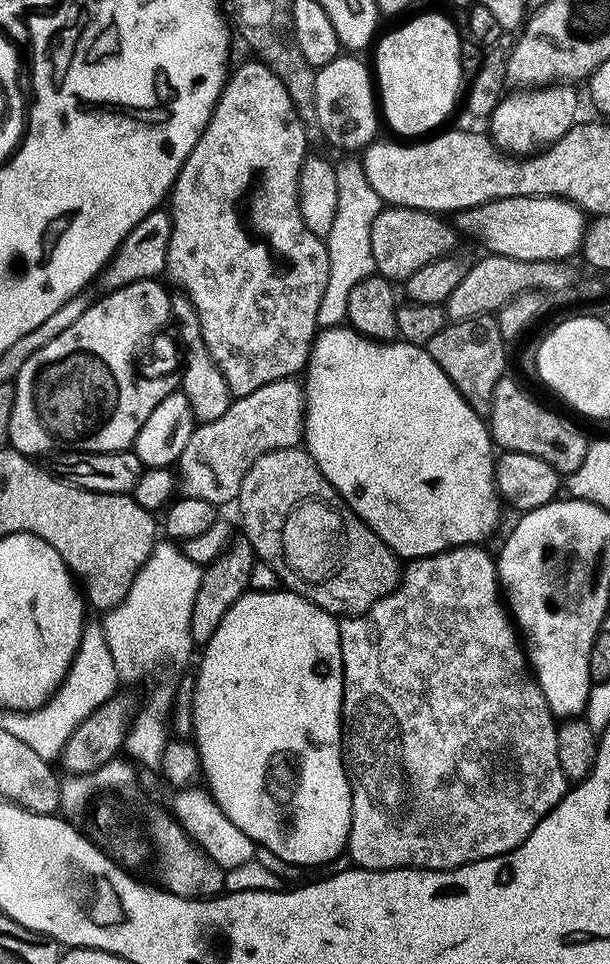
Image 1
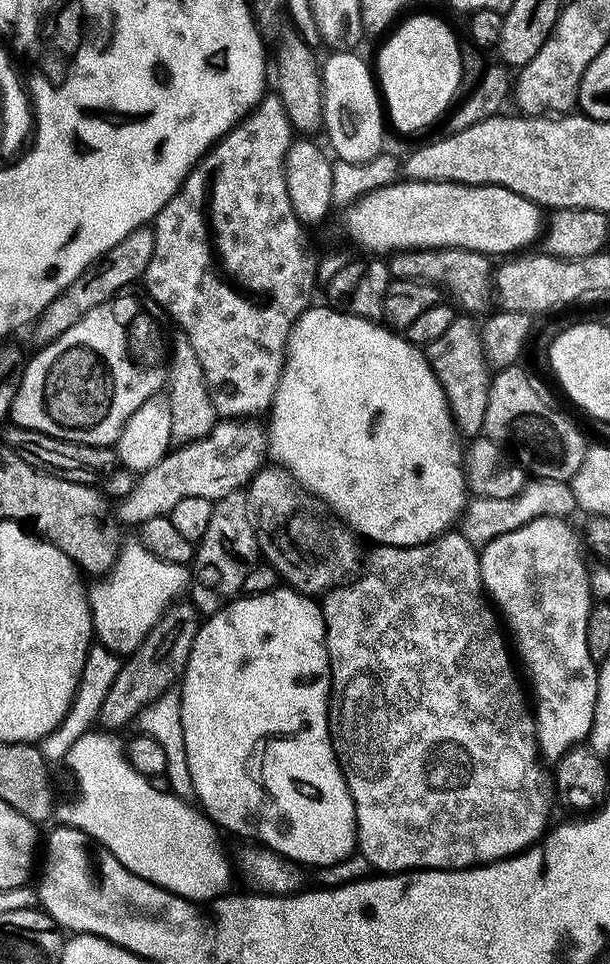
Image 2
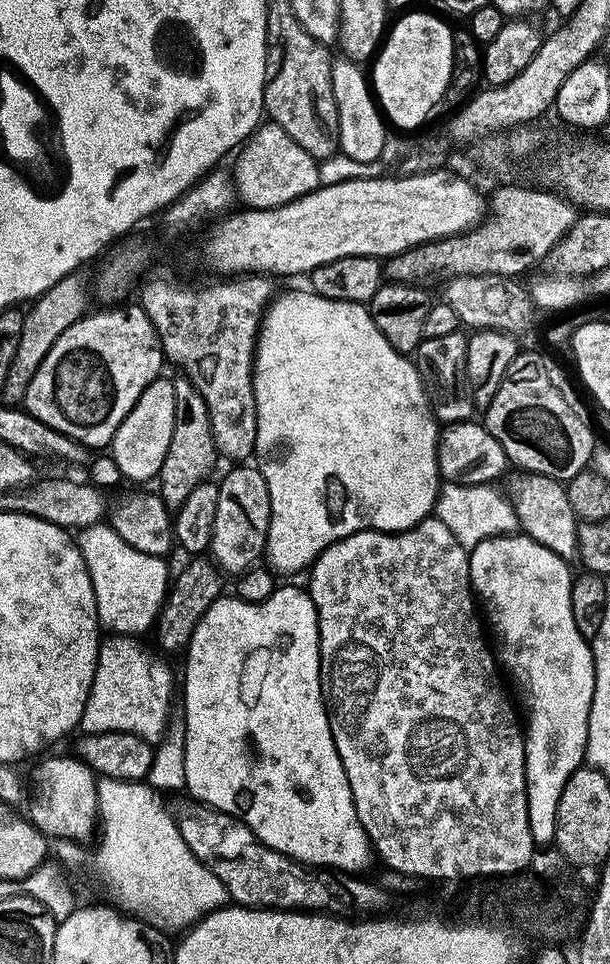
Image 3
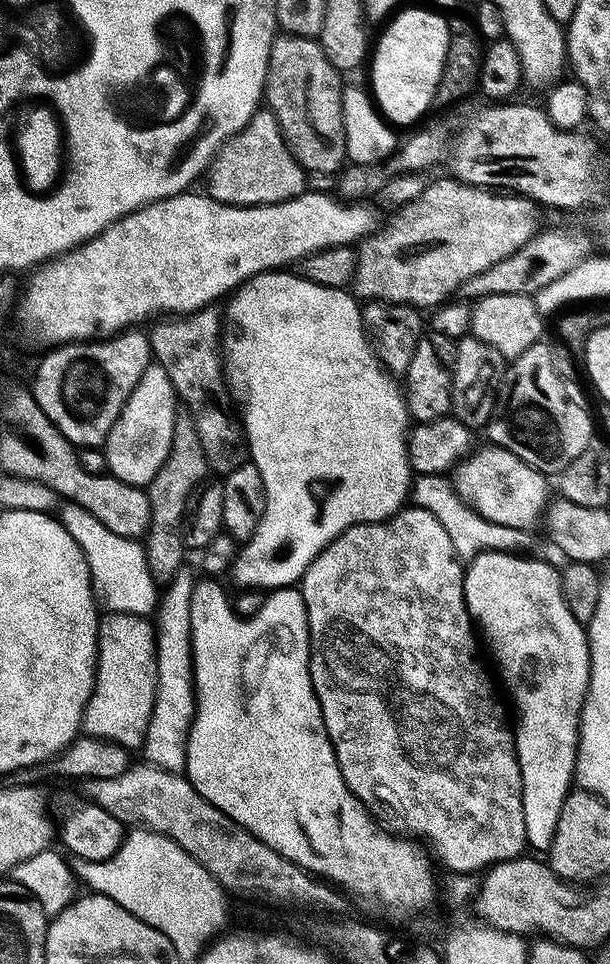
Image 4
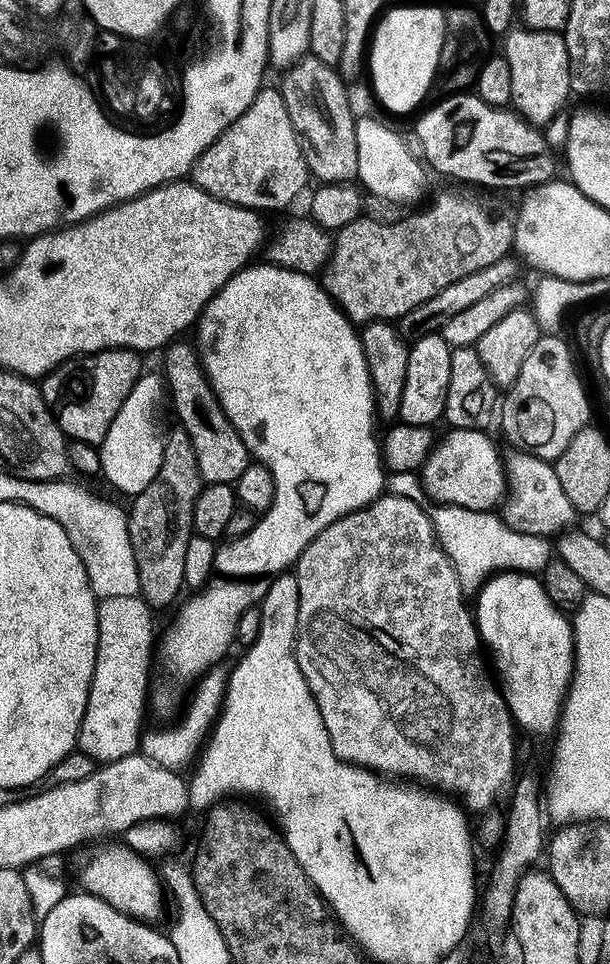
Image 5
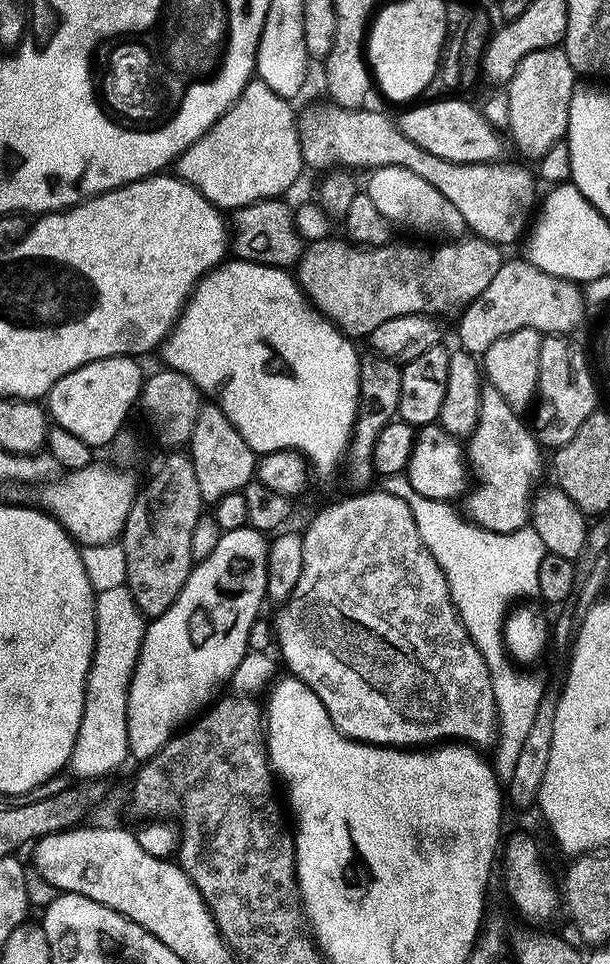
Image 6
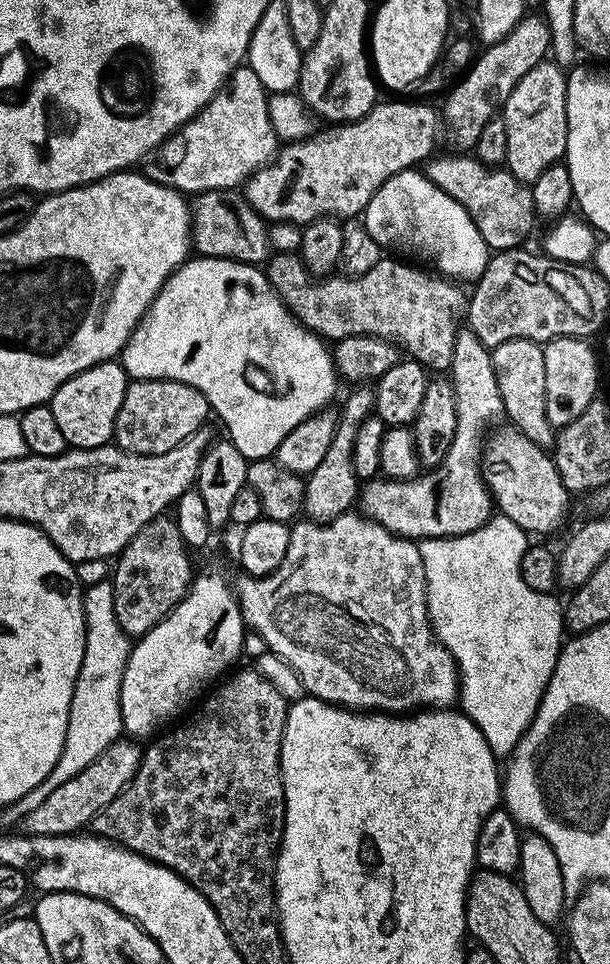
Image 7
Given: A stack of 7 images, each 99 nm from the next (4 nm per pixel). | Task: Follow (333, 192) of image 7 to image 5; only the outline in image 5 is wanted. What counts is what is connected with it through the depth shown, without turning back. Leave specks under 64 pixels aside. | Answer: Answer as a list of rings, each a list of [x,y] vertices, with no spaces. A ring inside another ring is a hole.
[[[449,94],[435,102],[437,104],[433,108],[425,107],[415,117],[416,128],[420,131],[419,151],[422,156],[424,151],[423,159],[431,171],[433,168],[444,176],[453,176],[466,184],[481,184],[484,188],[520,188],[519,190],[530,189],[535,184],[545,184],[557,175],[557,153],[544,141],[543,131],[537,125],[529,124],[519,112],[490,106],[475,94]]]

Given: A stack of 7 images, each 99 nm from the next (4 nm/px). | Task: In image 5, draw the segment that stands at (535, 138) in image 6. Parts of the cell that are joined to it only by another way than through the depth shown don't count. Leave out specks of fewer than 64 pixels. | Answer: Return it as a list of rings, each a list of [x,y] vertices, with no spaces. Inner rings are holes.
[[[514,26],[503,37],[502,43],[505,48],[502,55],[510,62],[510,79],[514,81],[511,107],[529,124],[545,126],[565,111],[564,103],[572,92],[568,51],[563,35],[527,26]]]

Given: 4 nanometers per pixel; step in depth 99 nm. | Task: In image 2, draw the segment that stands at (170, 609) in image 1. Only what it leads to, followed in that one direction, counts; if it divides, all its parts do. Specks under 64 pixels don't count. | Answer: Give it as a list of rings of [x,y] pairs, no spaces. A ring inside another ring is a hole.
[[[140,542],[125,543],[112,563],[112,569],[88,588],[88,604],[92,607],[92,631],[103,647],[117,654],[131,654],[150,634],[170,605],[177,603],[180,591],[190,584],[185,565],[176,565],[156,557]]]

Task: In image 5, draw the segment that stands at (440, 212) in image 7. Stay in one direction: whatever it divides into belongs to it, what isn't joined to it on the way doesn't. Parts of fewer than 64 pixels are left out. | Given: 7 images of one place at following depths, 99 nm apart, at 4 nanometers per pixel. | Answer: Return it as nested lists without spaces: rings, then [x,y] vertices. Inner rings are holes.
[[[362,115],[356,121],[358,170],[356,180],[373,196],[388,198],[405,206],[411,206],[424,192],[428,180],[424,177],[426,168],[417,153],[404,145],[404,140],[392,128],[387,128],[380,120]]]

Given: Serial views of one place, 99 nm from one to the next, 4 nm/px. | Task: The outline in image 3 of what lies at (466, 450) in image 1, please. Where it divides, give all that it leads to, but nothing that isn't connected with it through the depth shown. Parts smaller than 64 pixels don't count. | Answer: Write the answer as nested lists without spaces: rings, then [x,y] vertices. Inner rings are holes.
[[[311,290],[284,292],[281,296],[279,293],[269,304],[268,311],[260,322],[260,334],[256,338],[256,354],[252,365],[252,385],[258,422],[254,460],[262,478],[266,478],[266,486],[270,490],[272,517],[268,527],[266,560],[269,560],[267,563],[277,573],[294,571],[296,556],[301,556],[305,562],[311,562],[321,552],[325,552],[335,540],[341,540],[355,532],[365,532],[368,528],[376,532],[408,532],[433,515],[442,487],[440,463],[436,453],[442,428],[437,421],[425,377],[421,369],[416,369],[410,360],[383,337],[381,330],[374,324],[369,309],[363,304],[322,298]]]

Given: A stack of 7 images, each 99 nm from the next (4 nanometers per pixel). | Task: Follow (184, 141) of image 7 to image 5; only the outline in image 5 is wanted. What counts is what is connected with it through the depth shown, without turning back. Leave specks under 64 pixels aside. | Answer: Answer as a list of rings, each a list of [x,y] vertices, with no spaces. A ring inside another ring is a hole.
[[[261,87],[247,110],[196,159],[196,165],[192,167],[190,173],[191,183],[206,190],[206,194],[225,200],[227,204],[237,204],[239,208],[253,210],[284,208],[307,186],[308,182],[310,183],[310,173],[303,158],[299,136],[290,122],[283,94],[279,87],[268,87]]]

